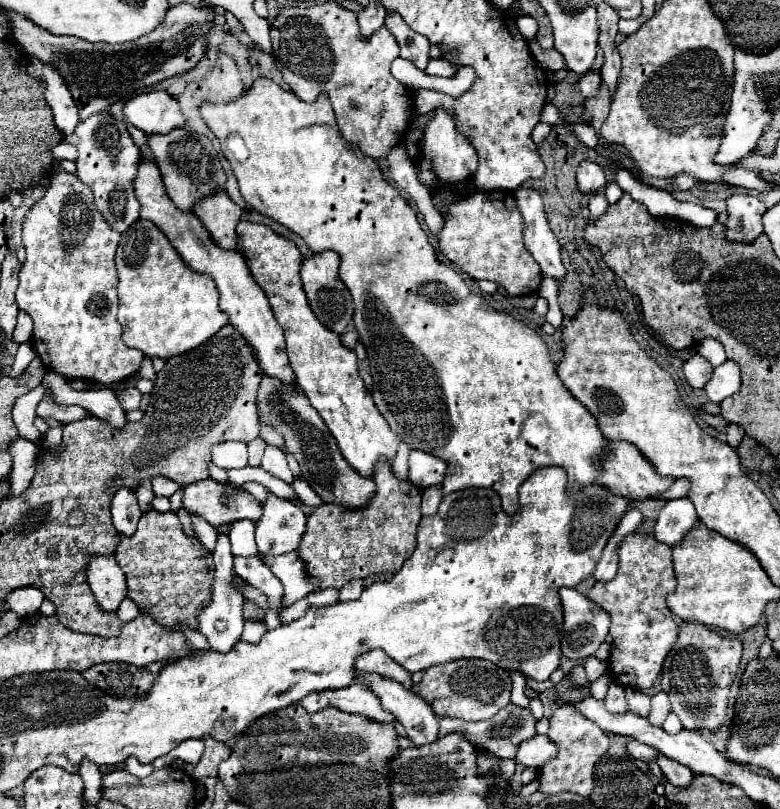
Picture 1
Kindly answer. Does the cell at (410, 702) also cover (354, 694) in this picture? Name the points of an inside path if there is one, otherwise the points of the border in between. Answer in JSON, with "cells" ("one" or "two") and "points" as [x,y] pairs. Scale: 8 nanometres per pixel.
{"cells":"two","points":[[353,682],[362,684],[363,688],[371,691],[373,696],[379,699],[379,706],[384,711],[391,713],[391,716],[394,716],[396,720]]}

